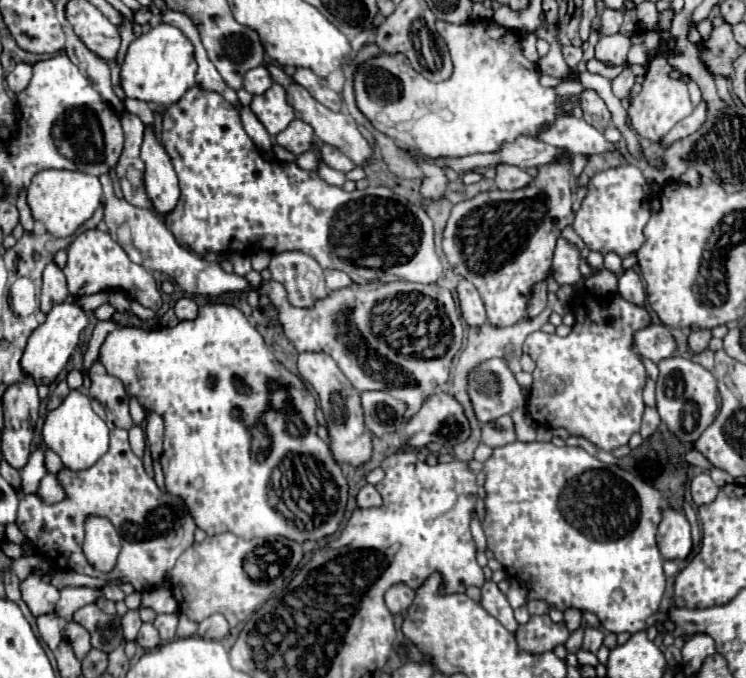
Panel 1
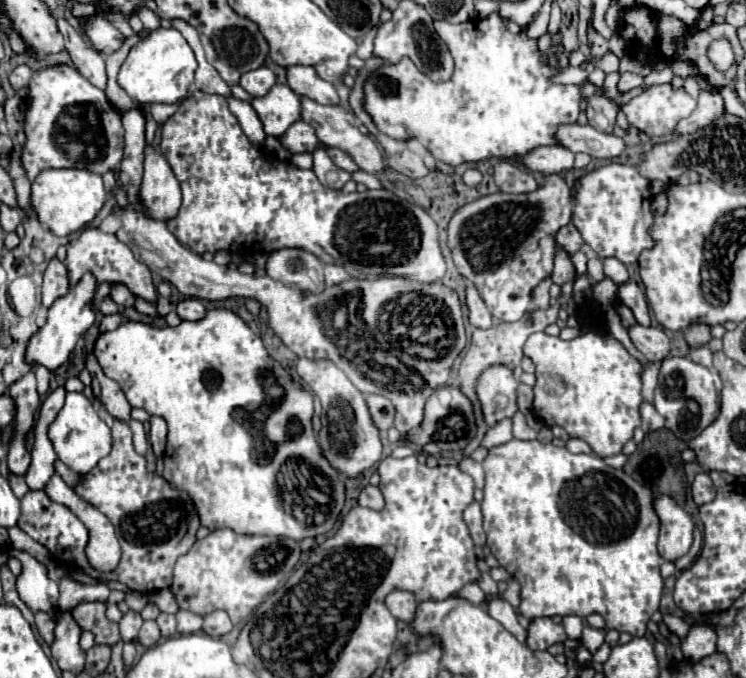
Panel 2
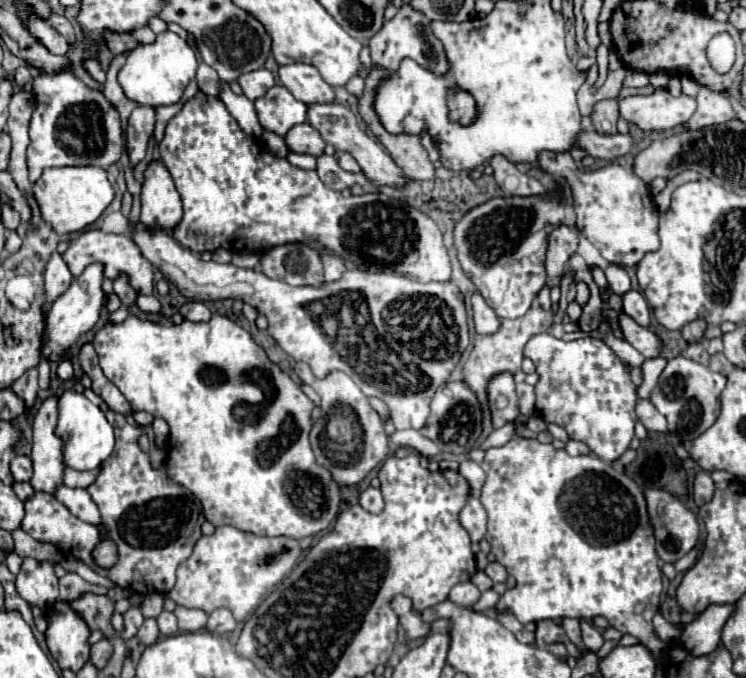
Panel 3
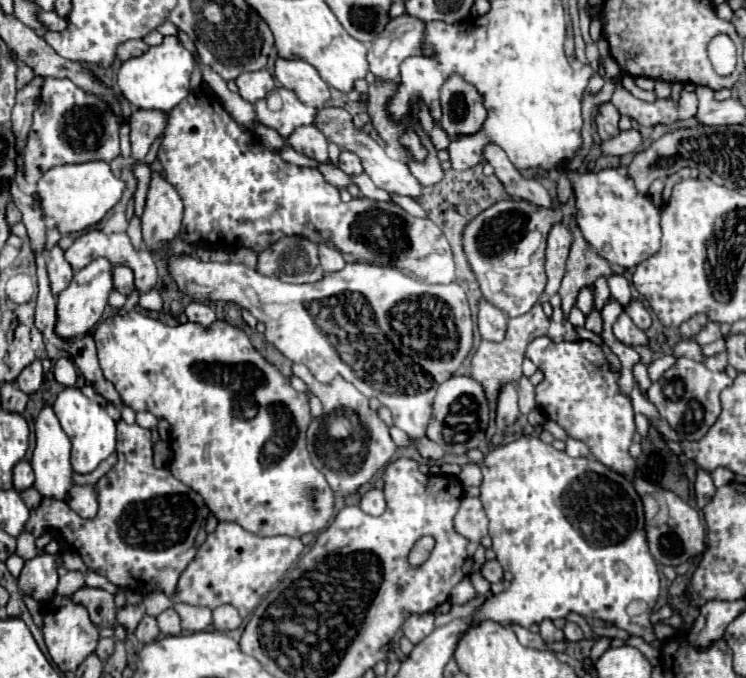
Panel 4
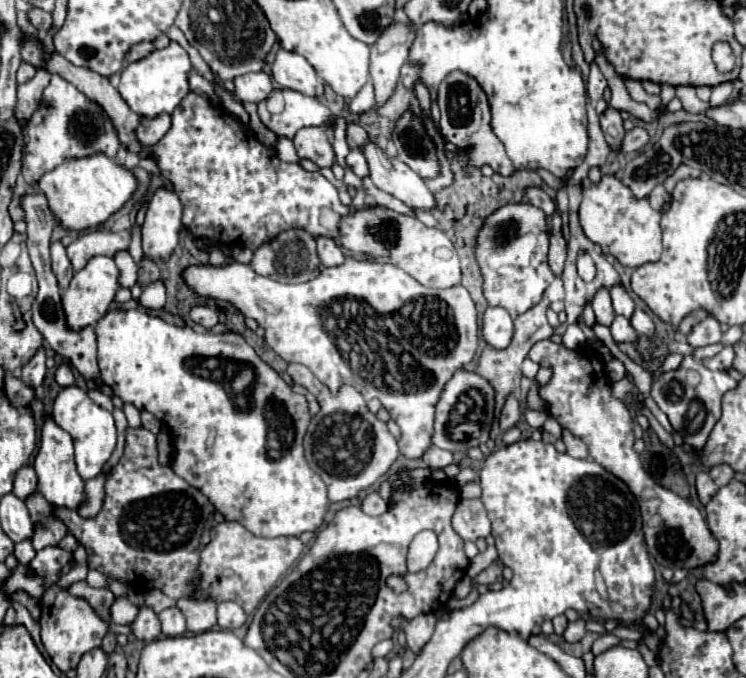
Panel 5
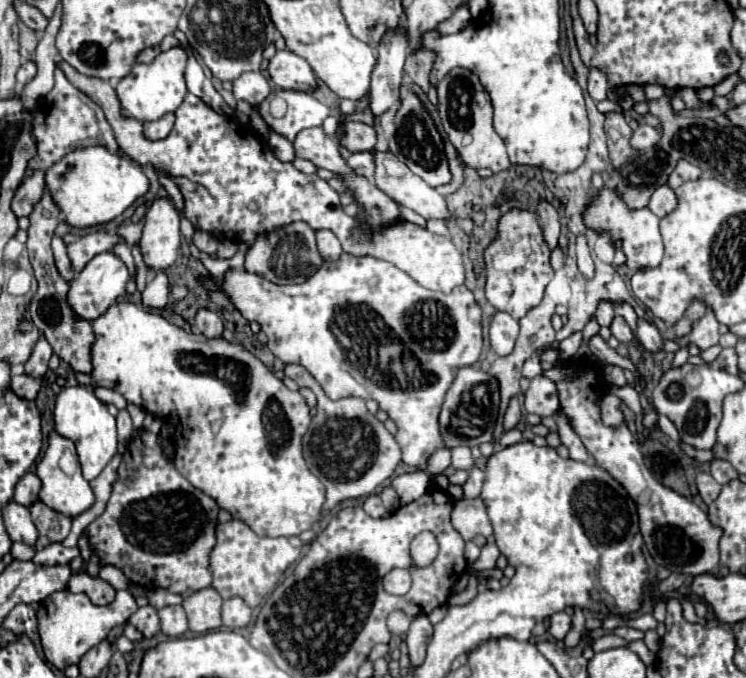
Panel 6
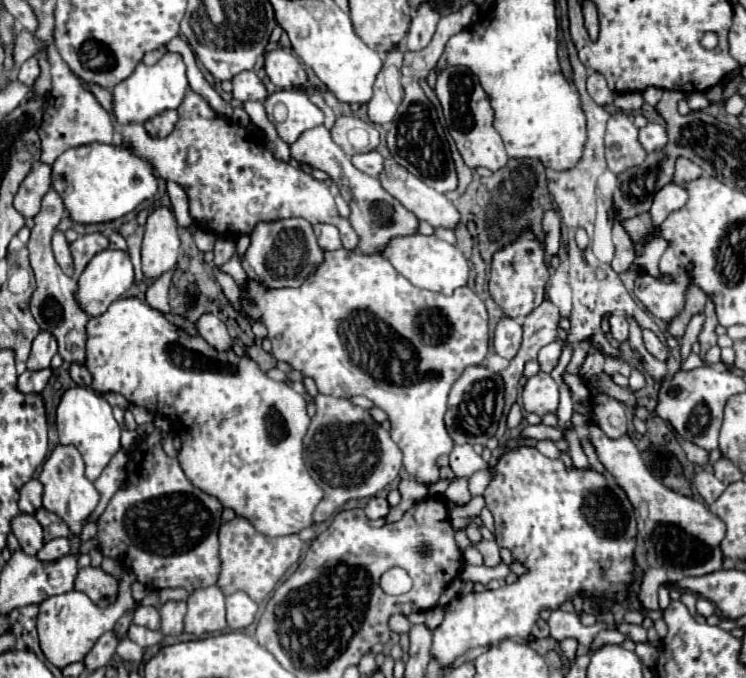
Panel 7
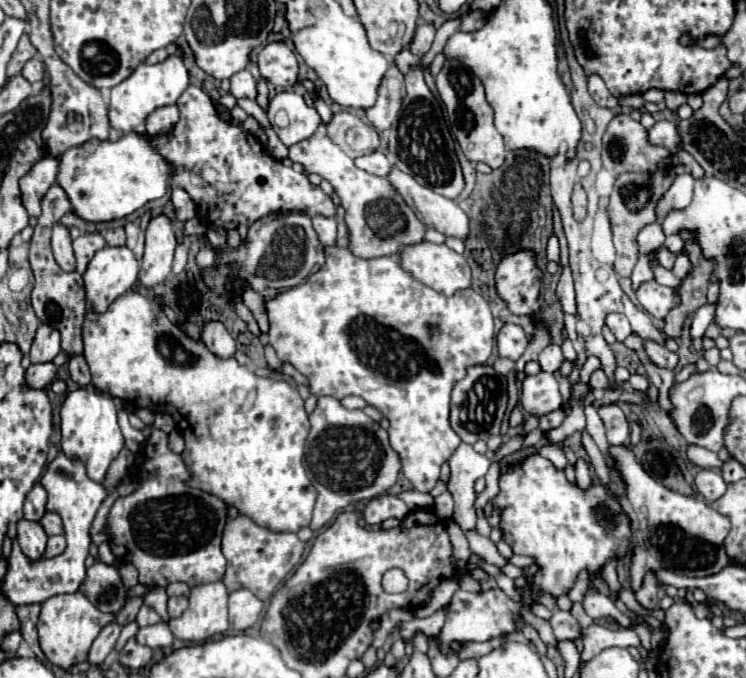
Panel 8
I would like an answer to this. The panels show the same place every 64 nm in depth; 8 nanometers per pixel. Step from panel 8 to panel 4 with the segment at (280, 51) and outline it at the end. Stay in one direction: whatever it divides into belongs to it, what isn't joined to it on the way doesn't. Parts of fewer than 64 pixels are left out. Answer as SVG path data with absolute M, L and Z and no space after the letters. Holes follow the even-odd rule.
M276 60L276 80L292 90L300 102L322 108L330 100L330 88L320 78L318 70L304 60Z

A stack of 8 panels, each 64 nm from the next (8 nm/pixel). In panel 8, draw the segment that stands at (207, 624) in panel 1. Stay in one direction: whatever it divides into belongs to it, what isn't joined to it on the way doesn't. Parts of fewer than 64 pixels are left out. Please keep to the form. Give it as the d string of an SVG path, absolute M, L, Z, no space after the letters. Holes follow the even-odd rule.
M236 590L228 598L228 612L230 612L230 628L234 632L246 630L256 624L262 612L262 600L252 596L248 590Z

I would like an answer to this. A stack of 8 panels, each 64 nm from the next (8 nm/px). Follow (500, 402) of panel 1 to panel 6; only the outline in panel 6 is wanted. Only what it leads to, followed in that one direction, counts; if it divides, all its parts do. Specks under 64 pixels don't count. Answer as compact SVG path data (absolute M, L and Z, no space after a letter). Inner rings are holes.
M512 398L510 404L508 404L508 410L506 410L506 414L504 414L504 430L514 428L514 426L520 422L520 416L522 416L520 404L518 404L516 398Z

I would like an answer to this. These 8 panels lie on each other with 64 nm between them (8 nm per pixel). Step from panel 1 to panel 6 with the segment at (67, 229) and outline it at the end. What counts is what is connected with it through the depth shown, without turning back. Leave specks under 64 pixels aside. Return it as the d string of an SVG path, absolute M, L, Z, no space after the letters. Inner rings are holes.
M102 146L70 152L64 160L48 168L44 176L46 190L50 192L54 204L64 214L66 224L74 228L88 228L110 222L148 190L148 178L144 176L140 166L132 166L128 158L110 154Z

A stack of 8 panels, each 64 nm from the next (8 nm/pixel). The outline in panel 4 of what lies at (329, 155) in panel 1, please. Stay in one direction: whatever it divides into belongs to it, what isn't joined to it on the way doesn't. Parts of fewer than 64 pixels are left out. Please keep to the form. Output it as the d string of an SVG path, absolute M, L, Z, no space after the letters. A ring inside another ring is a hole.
M342 152L340 154L340 168L346 172L346 174L362 174L364 168L360 164L360 158L352 152Z

